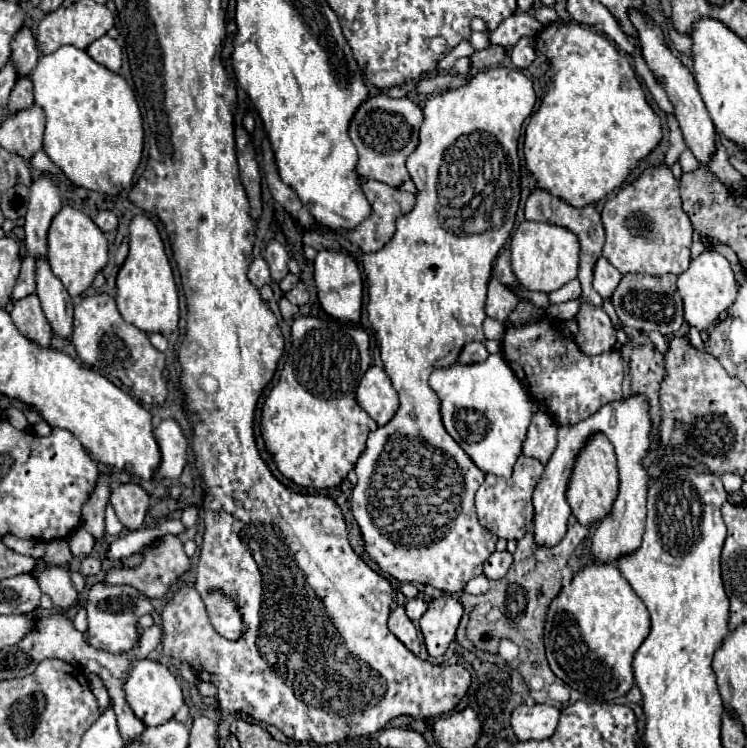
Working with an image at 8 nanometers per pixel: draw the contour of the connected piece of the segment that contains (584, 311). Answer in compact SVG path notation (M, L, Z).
M582 302L576 314L576 322L578 334L574 336L574 342L586 356L610 352L616 344L616 330L612 328L612 322L602 308L596 308L590 302Z

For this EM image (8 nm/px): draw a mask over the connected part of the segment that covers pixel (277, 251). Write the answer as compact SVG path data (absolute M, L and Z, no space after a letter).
M272 240L266 246L264 260L270 266L270 274L272 274L274 282L280 282L288 274L288 266L286 266L288 264L288 252L286 252L286 248L278 240Z

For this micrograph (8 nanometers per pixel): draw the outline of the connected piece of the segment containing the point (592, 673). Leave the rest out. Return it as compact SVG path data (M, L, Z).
M594 562L582 566L570 584L556 594L544 630L552 672L572 690L592 700L610 702L634 686L632 658L650 634L650 616L614 562Z

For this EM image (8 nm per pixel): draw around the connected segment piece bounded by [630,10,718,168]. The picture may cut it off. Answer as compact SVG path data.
M636 10L630 12L630 20L634 22L638 34L640 34L640 48L642 48L642 56L648 64L648 68L660 76L664 80L664 90L670 98L670 102L674 104L674 116L680 124L680 130L684 134L684 140L686 140L686 146L692 150L692 154L696 156L696 160L700 162L700 166L708 168L708 162L712 160L712 156L716 154L718 150L718 144L716 144L716 128L712 124L712 118L706 110L706 104L702 102L702 96L698 92L698 86L696 86L696 80L694 76L690 74L690 70L680 62L680 58L672 52L672 48L666 46L664 42L664 34L662 30L652 22L652 18L648 18L646 14L640 14Z

